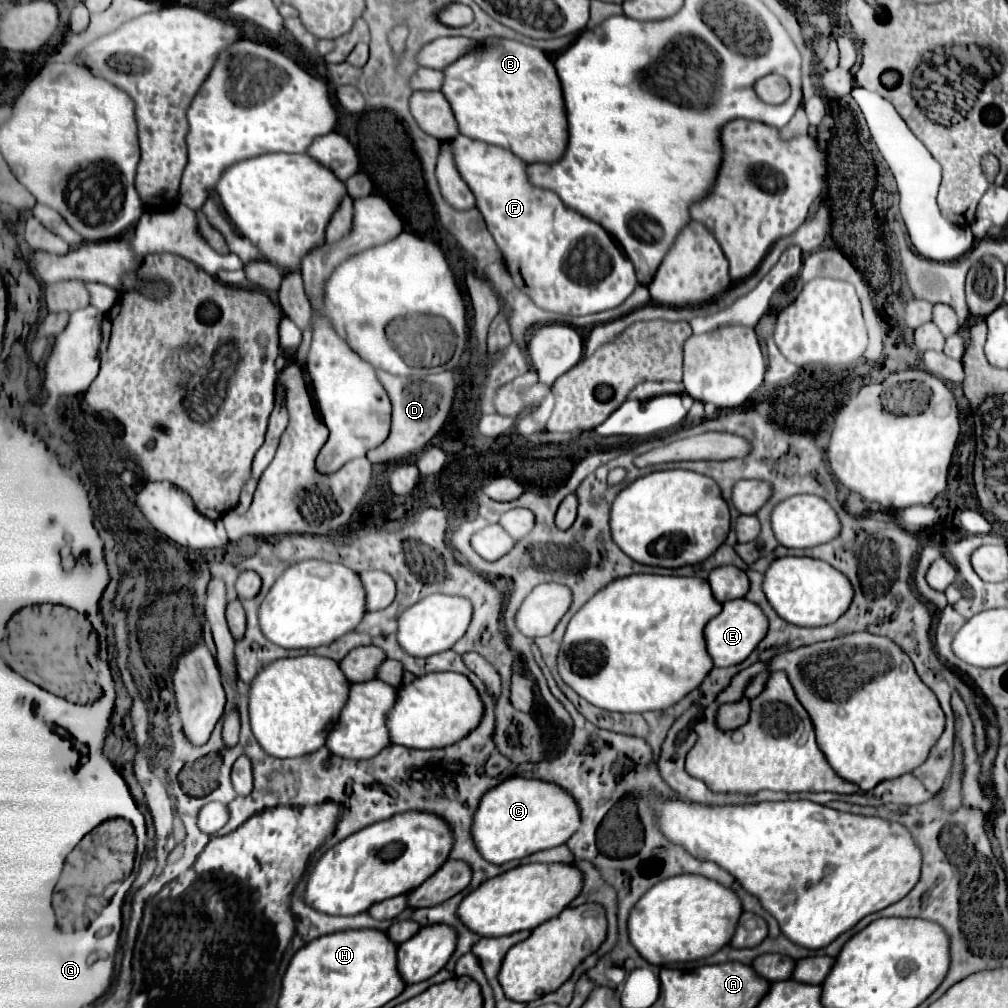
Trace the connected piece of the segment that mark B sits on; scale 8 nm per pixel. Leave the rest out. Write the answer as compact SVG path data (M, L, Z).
M482 38L470 52L462 54L460 60L446 66L442 74L444 74L442 94L454 112L460 134L506 148L528 164L554 162L562 156L568 138L562 88L554 64L540 48L510 38Z

